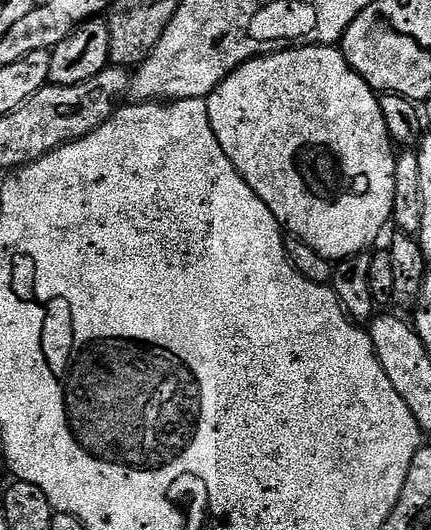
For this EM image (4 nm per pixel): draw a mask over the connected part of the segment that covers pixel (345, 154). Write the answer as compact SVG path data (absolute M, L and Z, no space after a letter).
M338 47L288 48L286 52L272 52L266 56L256 56L254 60L246 60L240 68L229 73L212 90L210 96L206 97L206 101L209 122L213 126L213 134L217 134L217 142L221 142L221 150L225 150L229 162L233 162L233 166L245 178L248 186L259 195L261 202L265 202L265 206L269 206L269 210L290 235L313 246L313 250L317 250L317 254L321 254L326 260L338 262L346 260L348 256L360 255L382 234L383 227L392 219L397 148L387 129L387 123L379 105L379 96L375 89L369 87L351 69L350 62L344 58Z

